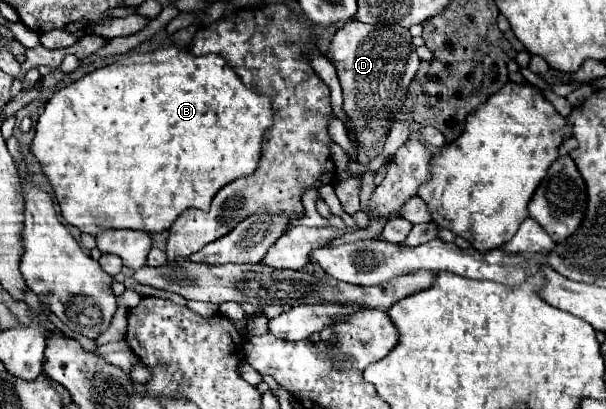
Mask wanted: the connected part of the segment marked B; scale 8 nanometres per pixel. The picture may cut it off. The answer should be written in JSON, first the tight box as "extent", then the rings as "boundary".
{"extent":[30,47,272,235],"boundary":[[[166,47],[154,53],[136,53],[128,57],[120,57],[116,63],[94,69],[92,73],[86,73],[84,77],[76,79],[68,87],[54,93],[54,97],[46,103],[44,113],[40,115],[36,123],[36,135],[30,145],[30,153],[36,157],[36,161],[42,167],[42,173],[48,177],[58,205],[62,209],[62,217],[68,225],[78,227],[82,233],[98,235],[104,229],[132,229],[132,231],[146,231],[148,235],[160,235],[170,229],[170,225],[176,221],[176,217],[190,209],[202,209],[208,211],[212,197],[230,181],[238,177],[252,175],[260,161],[260,147],[264,131],[272,125],[272,105],[268,103],[266,95],[258,95],[256,91],[244,87],[240,77],[232,71],[232,67],[220,59],[218,55],[202,55],[194,57],[186,49],[180,47]]]}

